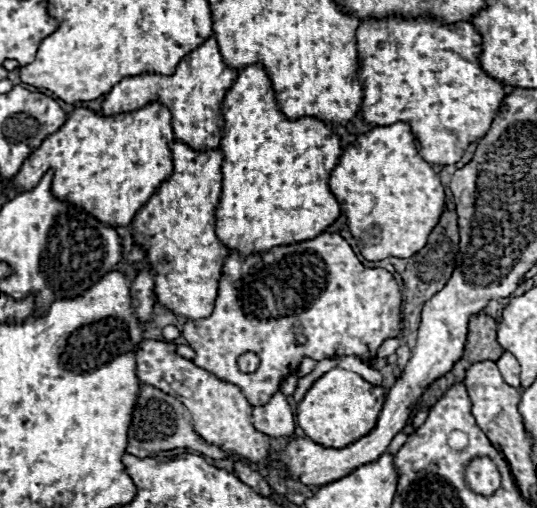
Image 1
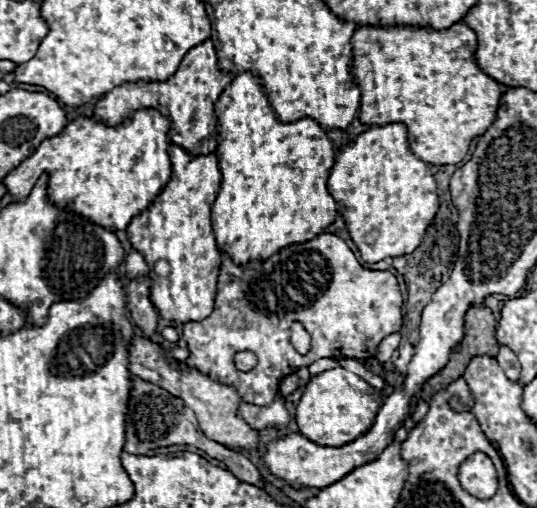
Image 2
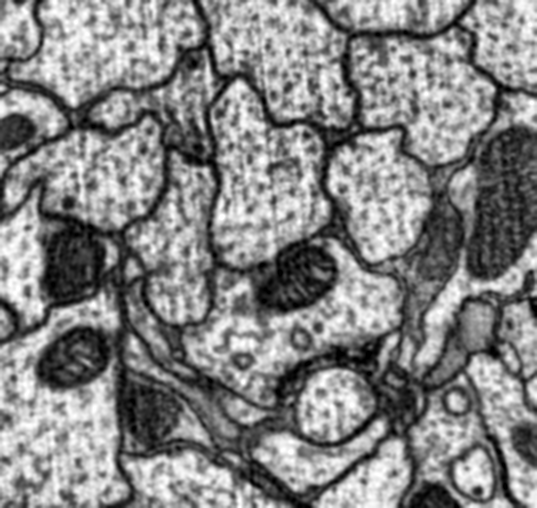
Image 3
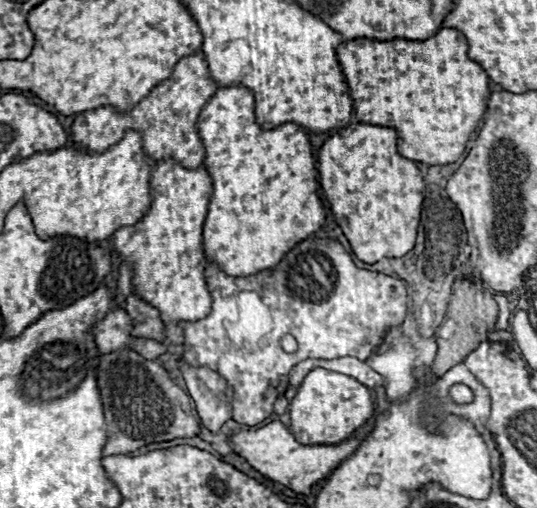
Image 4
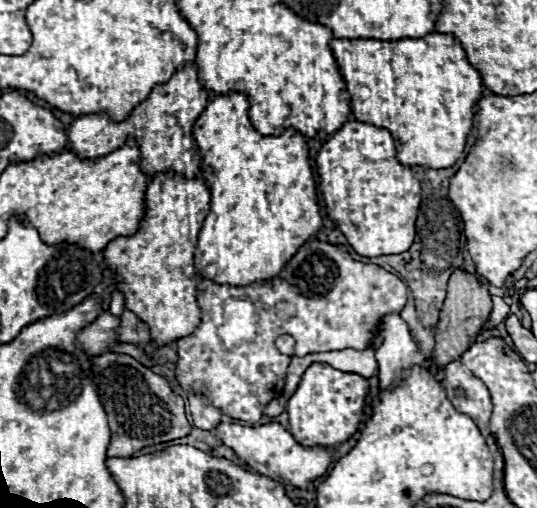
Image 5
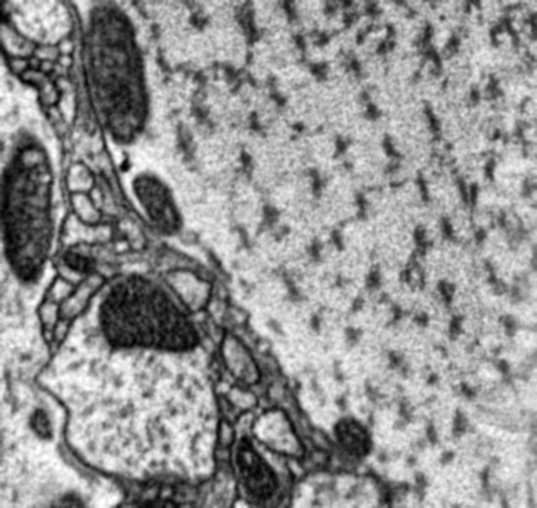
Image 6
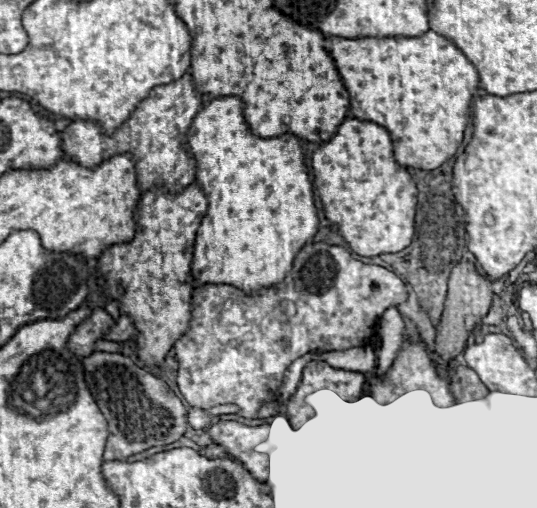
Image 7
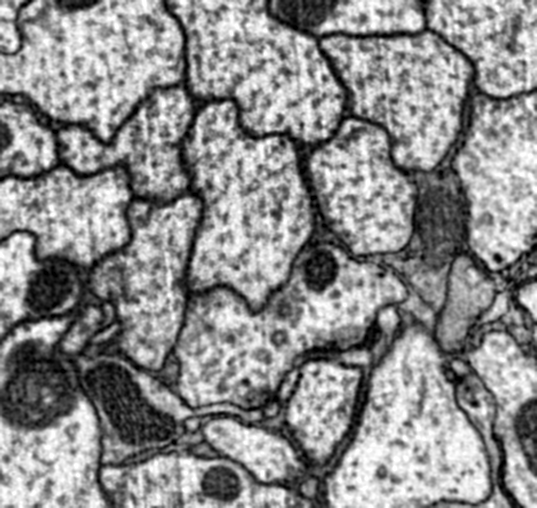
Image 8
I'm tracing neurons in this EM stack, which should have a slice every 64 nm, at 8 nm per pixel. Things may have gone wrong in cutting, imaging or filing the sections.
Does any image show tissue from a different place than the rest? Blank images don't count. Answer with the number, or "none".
6

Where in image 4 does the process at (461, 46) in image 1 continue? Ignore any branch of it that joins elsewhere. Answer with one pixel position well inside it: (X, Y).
(428, 90)

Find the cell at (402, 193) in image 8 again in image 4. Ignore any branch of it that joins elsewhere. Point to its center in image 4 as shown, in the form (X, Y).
(376, 197)

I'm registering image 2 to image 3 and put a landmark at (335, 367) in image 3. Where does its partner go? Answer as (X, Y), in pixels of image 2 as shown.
(335, 367)

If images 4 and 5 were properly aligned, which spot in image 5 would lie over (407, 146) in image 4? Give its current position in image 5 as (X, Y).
(407, 150)

